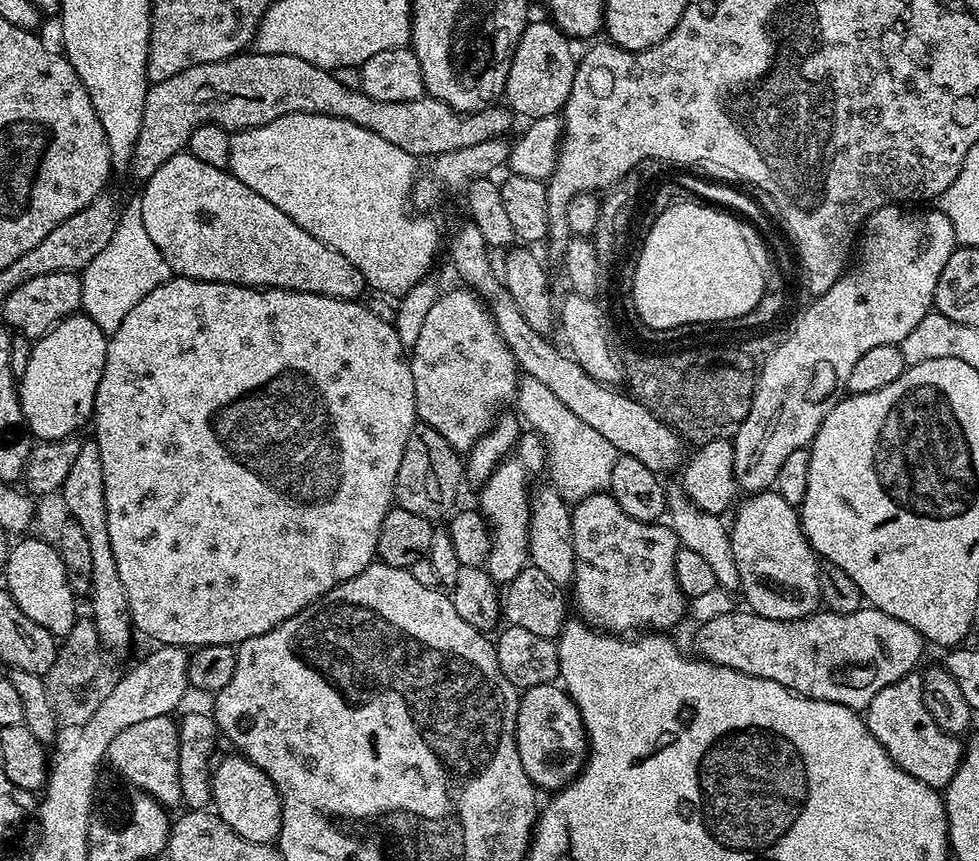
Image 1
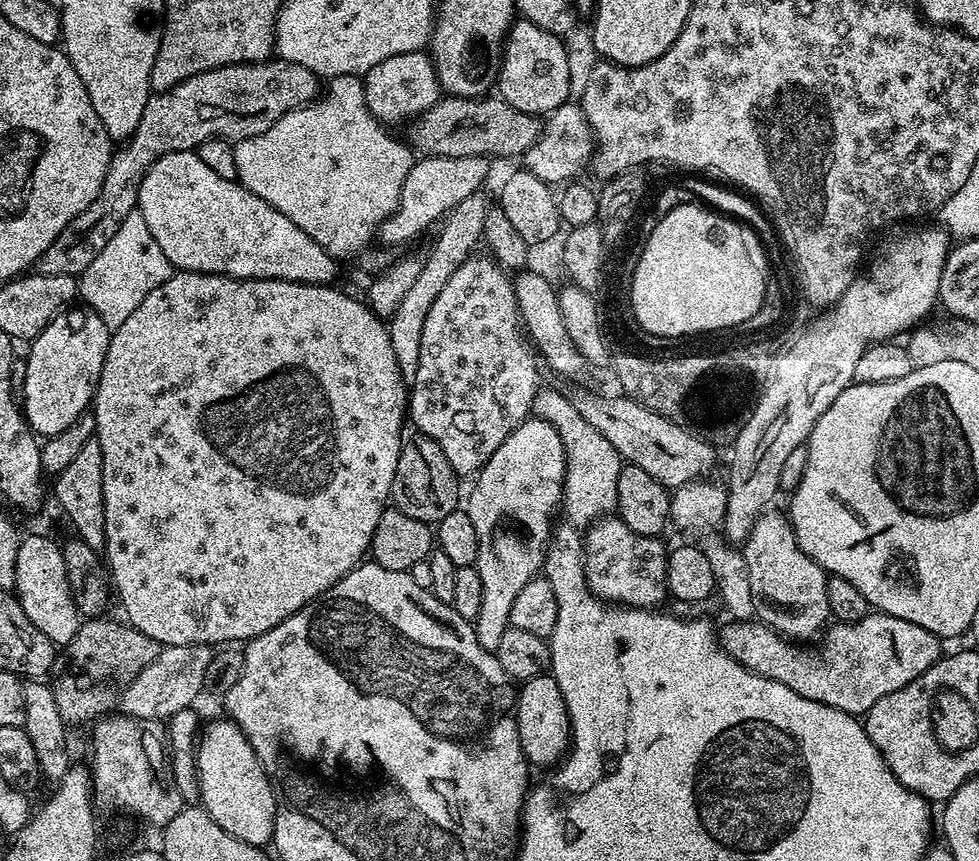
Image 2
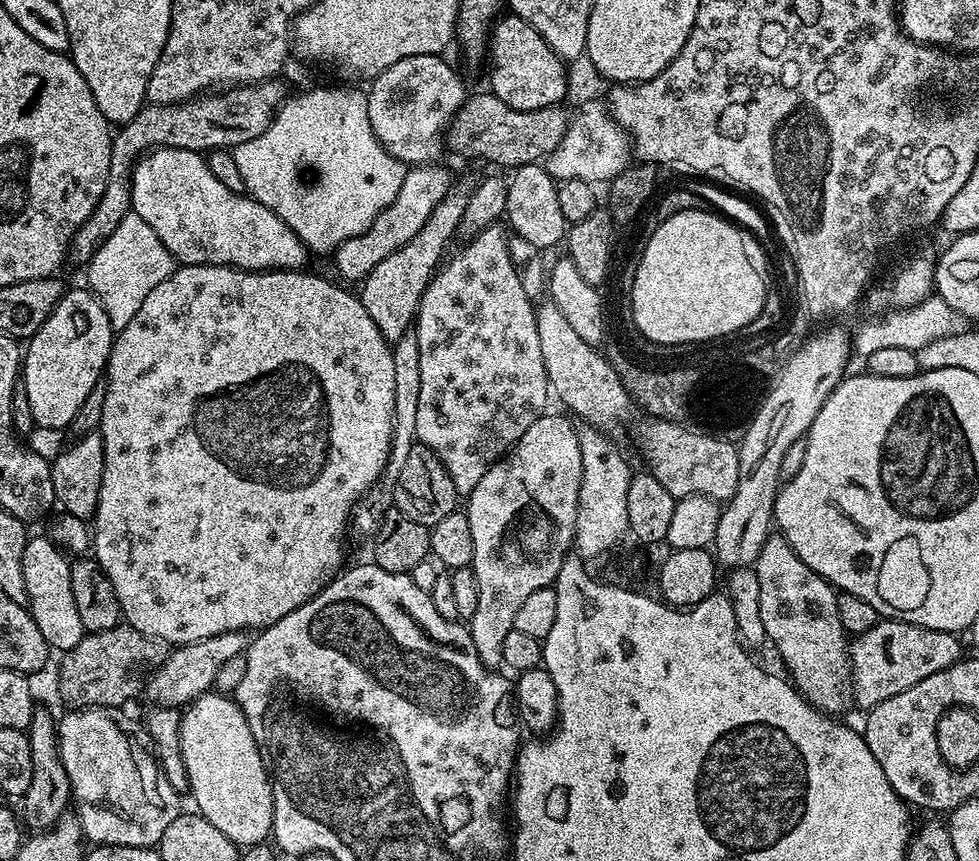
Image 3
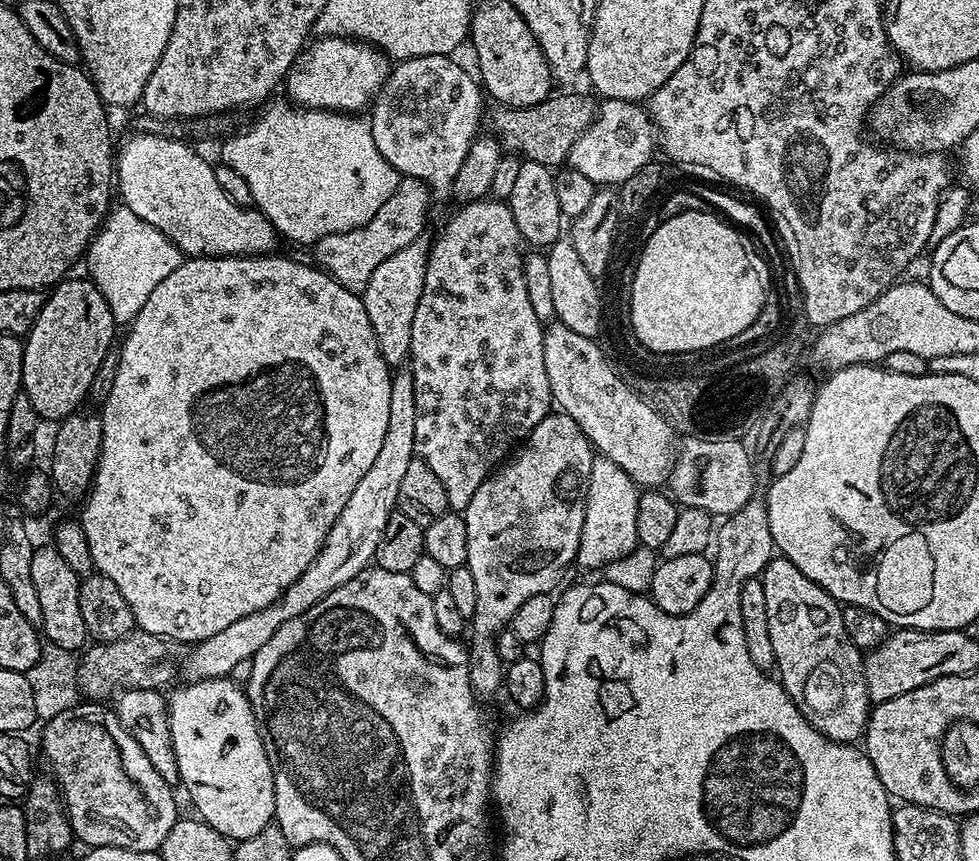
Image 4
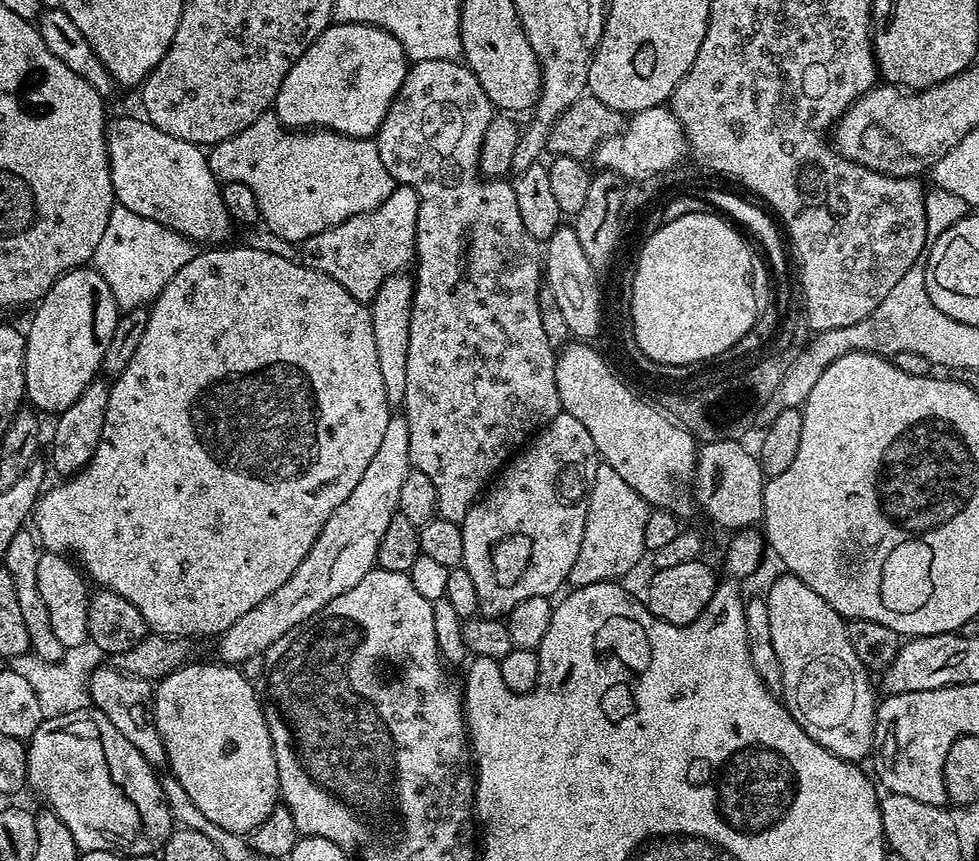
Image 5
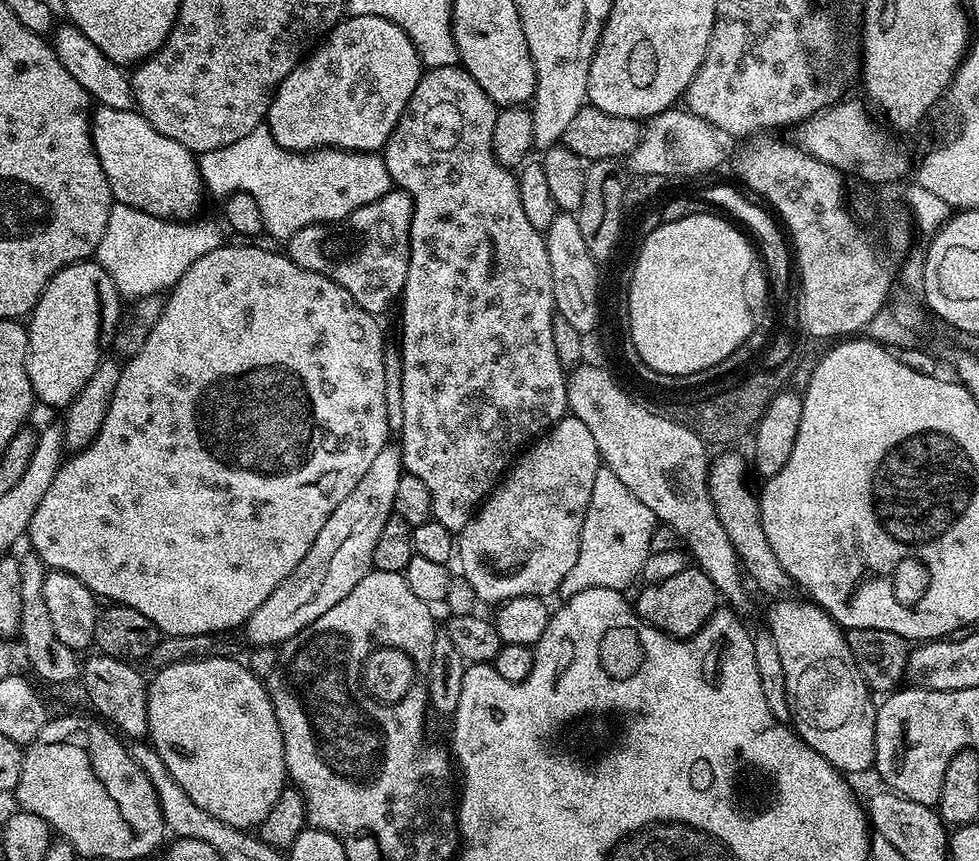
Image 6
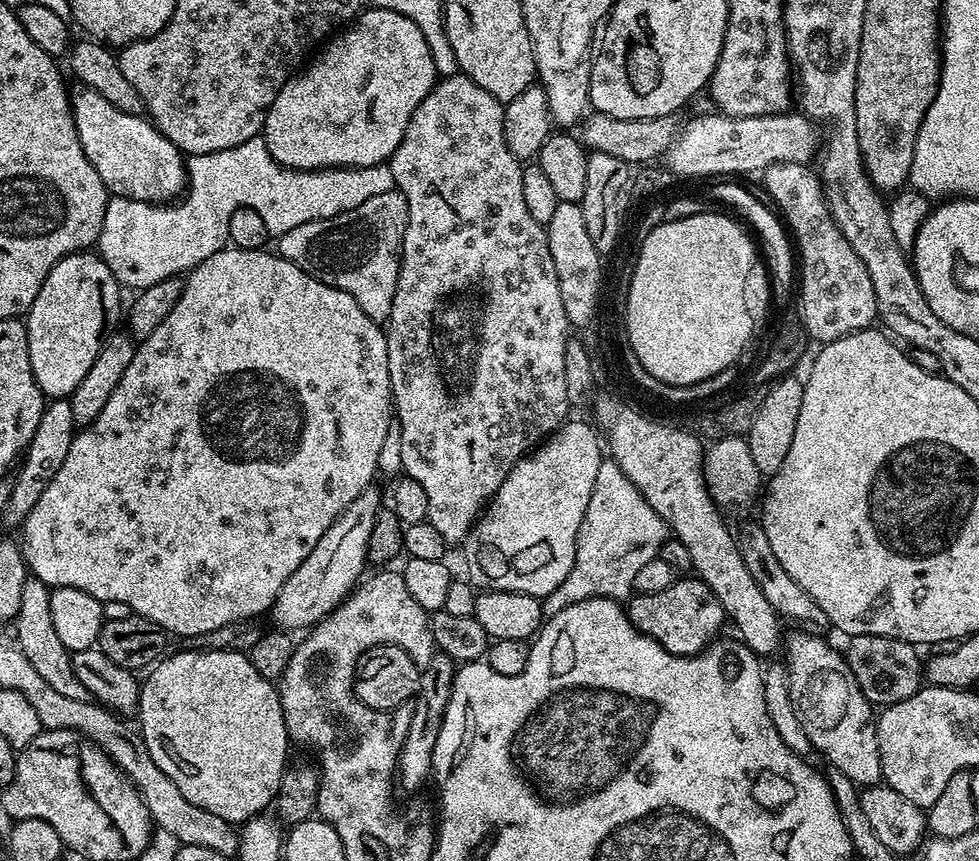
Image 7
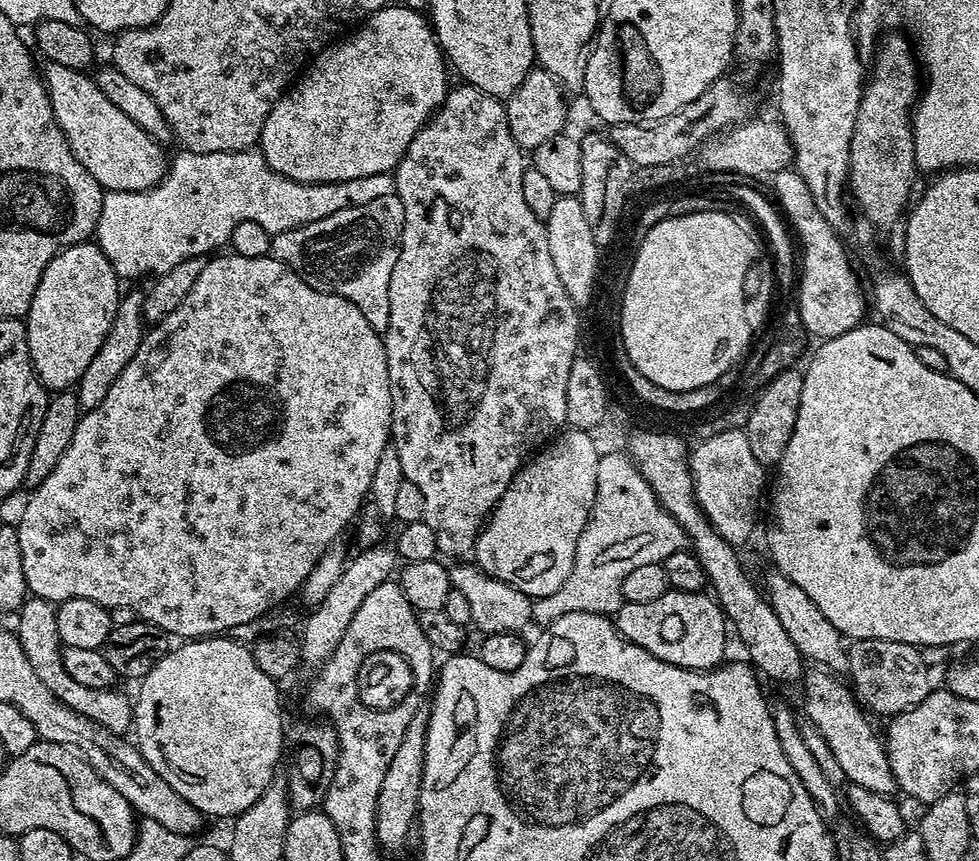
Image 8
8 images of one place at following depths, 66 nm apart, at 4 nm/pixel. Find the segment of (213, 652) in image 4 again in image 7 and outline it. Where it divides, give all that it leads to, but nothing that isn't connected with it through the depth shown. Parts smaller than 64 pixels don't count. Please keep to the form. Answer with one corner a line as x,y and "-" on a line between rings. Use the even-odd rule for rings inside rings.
376,486
362,490
362,494
358,494
358,498
350,502
350,506
346,506
346,510
330,526
330,530
326,530
326,534
318,538
318,546
310,550
306,562
302,562
302,566
298,566
298,570
290,574
290,578
277,594
270,609
270,617
272,616
273,622
276,623
273,625
277,629
311,629
348,599
358,581
365,575
370,530
374,530
374,518
378,518
381,511
380,492

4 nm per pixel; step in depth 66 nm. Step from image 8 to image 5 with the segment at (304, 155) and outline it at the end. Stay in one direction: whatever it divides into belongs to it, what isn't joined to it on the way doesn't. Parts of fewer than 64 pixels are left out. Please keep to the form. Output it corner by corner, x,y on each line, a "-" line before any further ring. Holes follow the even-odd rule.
329,24
282,78
274,111
285,128
375,137
410,67
402,42
369,24

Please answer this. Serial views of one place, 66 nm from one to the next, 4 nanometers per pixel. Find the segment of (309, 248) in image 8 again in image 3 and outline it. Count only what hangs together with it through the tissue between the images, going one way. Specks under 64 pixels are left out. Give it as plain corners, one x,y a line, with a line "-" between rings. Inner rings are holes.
436,164
409,167
406,178
402,178
398,194
394,194
394,202
390,202
390,206
386,206
386,210
382,210
382,214
374,218
372,225
361,236
350,238
336,247
334,253
336,268
346,279
364,281
384,258
389,257
399,247
405,246
418,230
422,230
426,218
430,218
434,206
442,202
450,187
448,172
440,167

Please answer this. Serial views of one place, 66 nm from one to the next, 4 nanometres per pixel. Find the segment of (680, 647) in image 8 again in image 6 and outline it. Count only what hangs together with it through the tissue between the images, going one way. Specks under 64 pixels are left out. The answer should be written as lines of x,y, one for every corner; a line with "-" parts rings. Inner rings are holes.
695,566
682,570
682,574
674,574
674,578
666,578
666,582
645,583
643,587
636,600
634,596
636,613
645,622
653,624
668,636
677,638
693,636
718,607
718,593
714,582
710,582
710,578
706,578
702,569

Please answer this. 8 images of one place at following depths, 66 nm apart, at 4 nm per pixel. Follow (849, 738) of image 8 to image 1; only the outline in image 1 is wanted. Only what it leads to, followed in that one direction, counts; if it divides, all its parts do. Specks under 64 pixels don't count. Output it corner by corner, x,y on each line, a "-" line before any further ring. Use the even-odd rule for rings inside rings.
776,491
757,492
749,495
740,509
737,507
736,521
731,521
732,549
734,562
738,562
740,574
739,591
744,592
744,600
749,609
757,612
762,618
775,620
801,620
803,616
811,616
821,607
820,598
820,566
812,543
806,538
804,528
800,524
800,513
786,498

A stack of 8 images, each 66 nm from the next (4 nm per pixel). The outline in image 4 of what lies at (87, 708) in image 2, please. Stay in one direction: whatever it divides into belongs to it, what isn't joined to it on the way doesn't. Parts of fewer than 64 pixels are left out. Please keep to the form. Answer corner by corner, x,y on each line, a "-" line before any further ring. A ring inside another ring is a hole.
134,630
129,636
123,636
114,642
93,643
79,657
76,665
76,687
81,697
92,702
107,701
107,696
115,697
126,688
160,690
165,687
163,684
173,683
171,680
175,678
176,672
178,676
183,669
189,651
189,645
183,644
180,640
139,630

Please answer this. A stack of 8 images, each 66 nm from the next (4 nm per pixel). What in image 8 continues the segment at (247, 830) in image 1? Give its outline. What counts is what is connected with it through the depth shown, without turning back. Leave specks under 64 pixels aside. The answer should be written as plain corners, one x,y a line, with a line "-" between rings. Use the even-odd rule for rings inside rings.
227,635
192,638
181,644
184,644
181,648
173,647
169,650
150,670
150,674
146,674
144,679
139,681
140,693
134,696
134,733
136,732
134,743
140,749
142,758
146,758
146,762
154,766
159,776
166,778
166,782
174,786
174,790
178,790
178,794
182,794
186,802
190,802
190,806
194,806
208,818
212,816
235,818
250,810
250,806
254,806
254,802
258,802
258,798
262,798
262,794
271,786
272,781
277,779
276,763
284,752
284,716
280,713
280,692
276,689
279,687
277,681
262,674
262,670
258,670
258,662
254,662
251,647
234,642

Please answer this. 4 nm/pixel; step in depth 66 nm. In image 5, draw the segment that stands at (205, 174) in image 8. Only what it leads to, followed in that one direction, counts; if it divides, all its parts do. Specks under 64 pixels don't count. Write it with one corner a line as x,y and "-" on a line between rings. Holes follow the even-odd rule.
272,110
263,112
253,124
246,126
246,130
242,130
222,142
211,145
206,159
217,181
242,182
246,186
250,186
250,190
254,190
254,198
258,198
260,219
263,227
266,226
274,235
281,236
284,240
289,240
293,246
299,245
306,238
322,234
322,230
330,230
334,226
338,226
358,214
374,210
379,204
386,202
386,198
390,198
390,194
398,186
396,181
392,179
390,170
386,170
386,165
382,162
382,154
378,154
378,146
376,145
375,139
361,138
359,136
343,136
340,132
329,132
327,130
293,130
291,128
285,128
280,123
279,118
277,118
275,111
-
116,206
110,214
110,222
106,222
106,231
98,241
98,250
94,250
90,264
102,274
102,278
106,278
106,286
110,286
114,294
116,307
127,310
151,305
166,282
170,282
170,278
174,278
193,255
193,245
174,230

